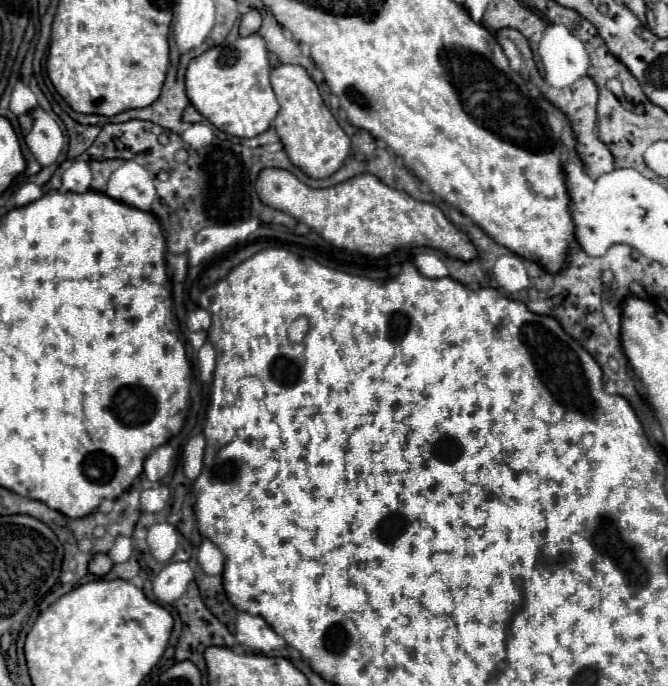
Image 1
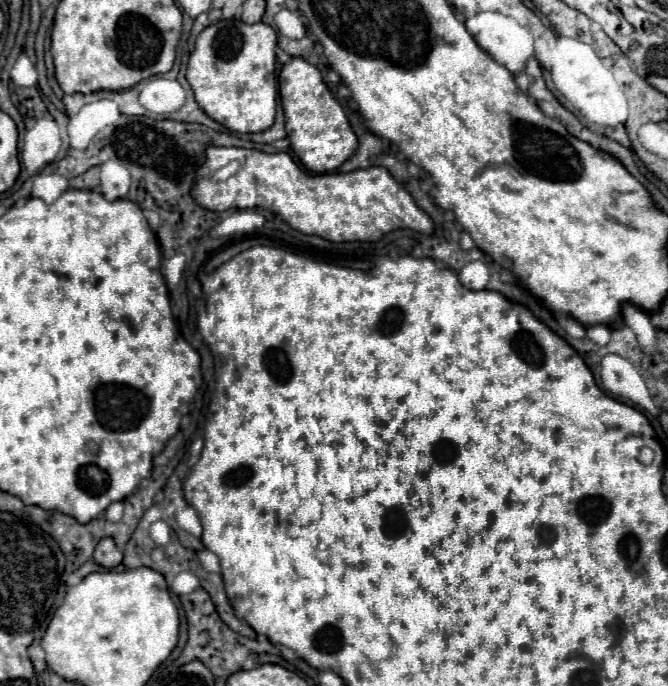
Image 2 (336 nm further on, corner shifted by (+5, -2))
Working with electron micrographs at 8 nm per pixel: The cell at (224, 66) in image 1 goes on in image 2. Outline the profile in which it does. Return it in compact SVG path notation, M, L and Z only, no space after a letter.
M218 20L204 28L196 38L194 52L190 54L186 80L190 82L196 102L200 108L216 122L226 126L232 132L262 132L274 124L276 116L276 30L264 22L244 24L242 20Z

